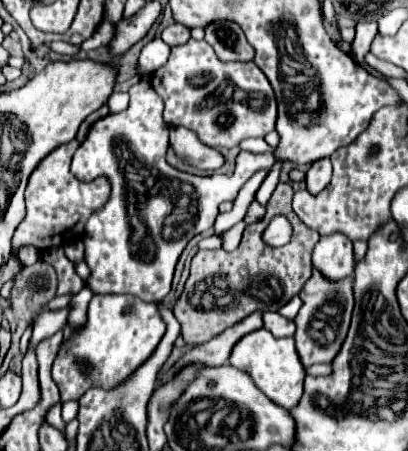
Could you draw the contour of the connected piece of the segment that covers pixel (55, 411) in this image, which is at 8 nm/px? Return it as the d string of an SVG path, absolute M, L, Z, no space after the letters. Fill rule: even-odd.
M54 405L54 407L48 411L46 421L48 421L48 423L54 427L54 429L58 429L60 433L66 433L66 423L64 423L64 419L62 419L62 415L60 415L58 405Z

